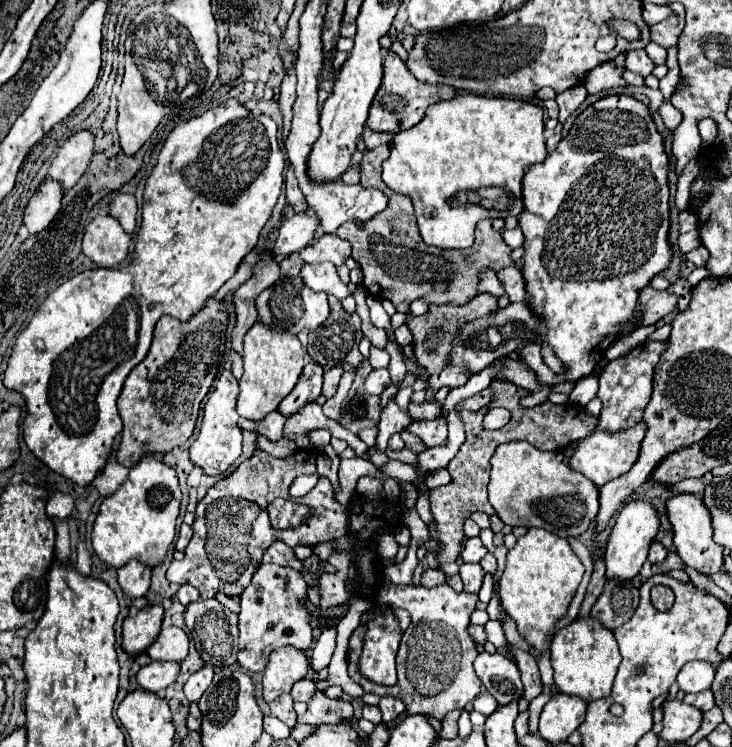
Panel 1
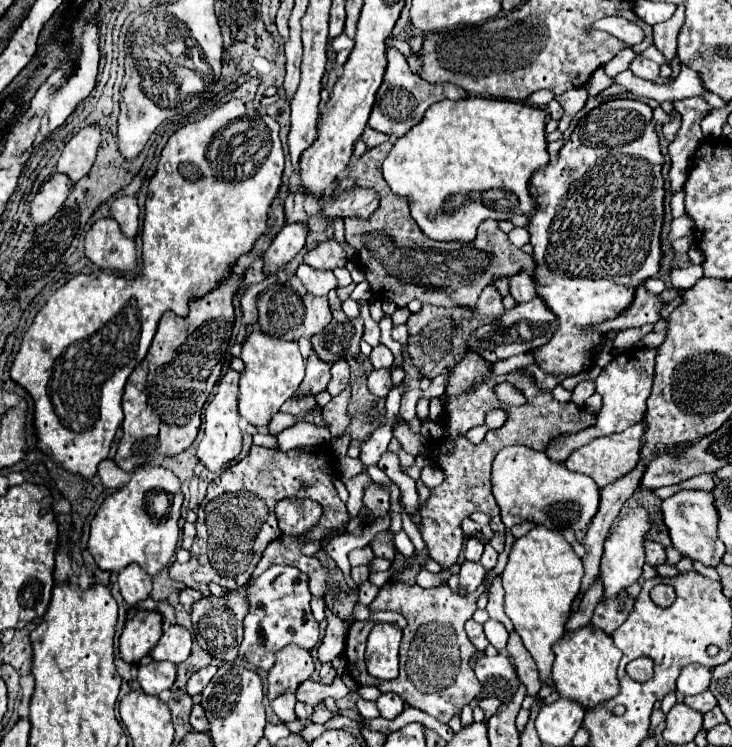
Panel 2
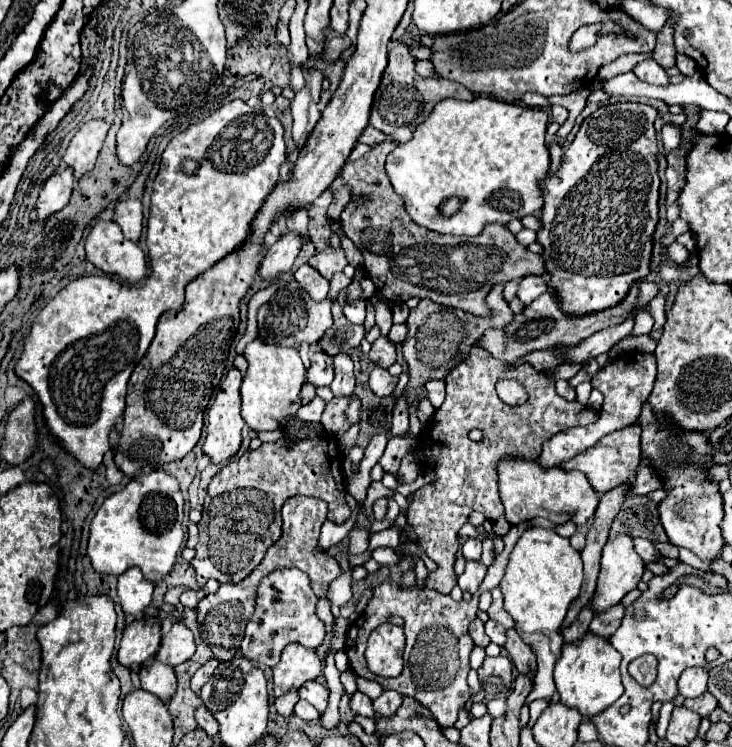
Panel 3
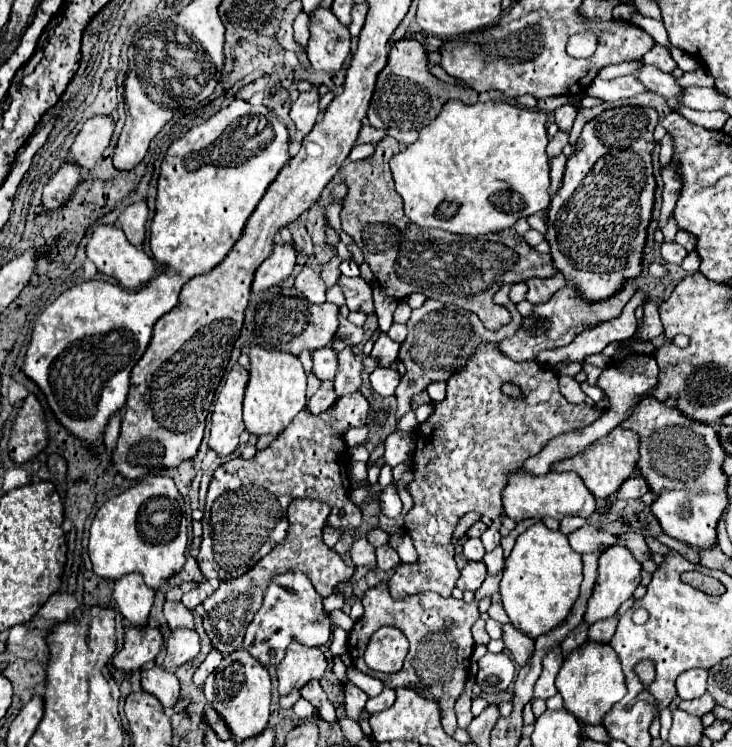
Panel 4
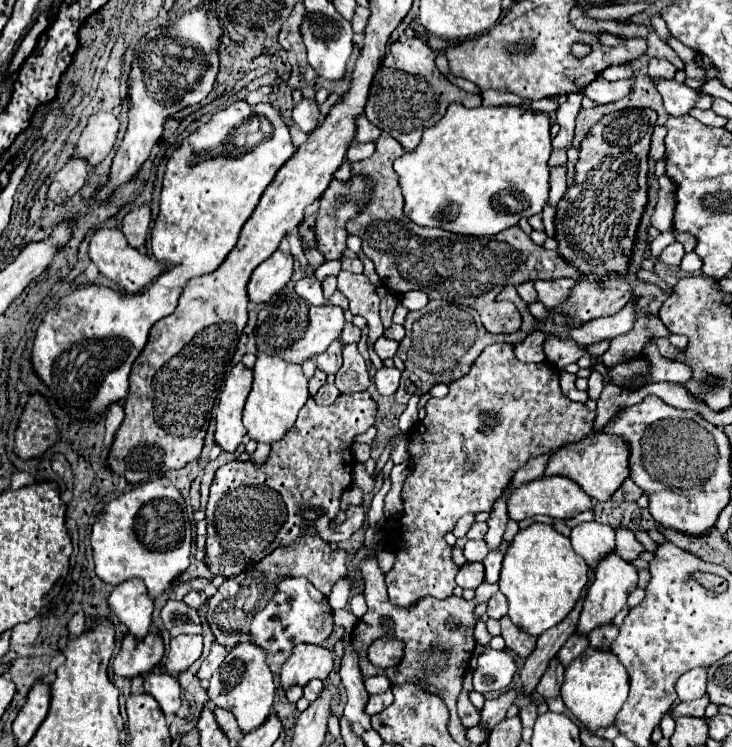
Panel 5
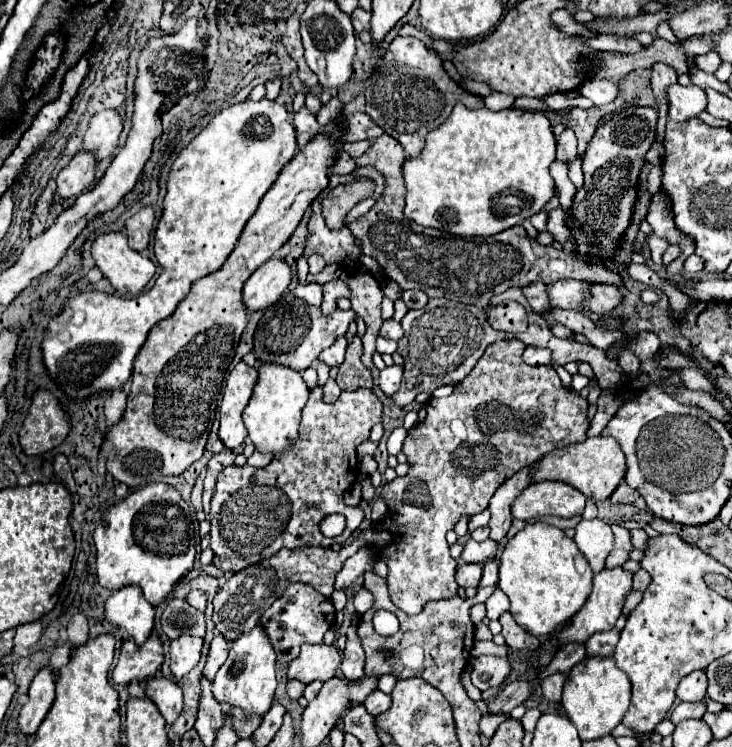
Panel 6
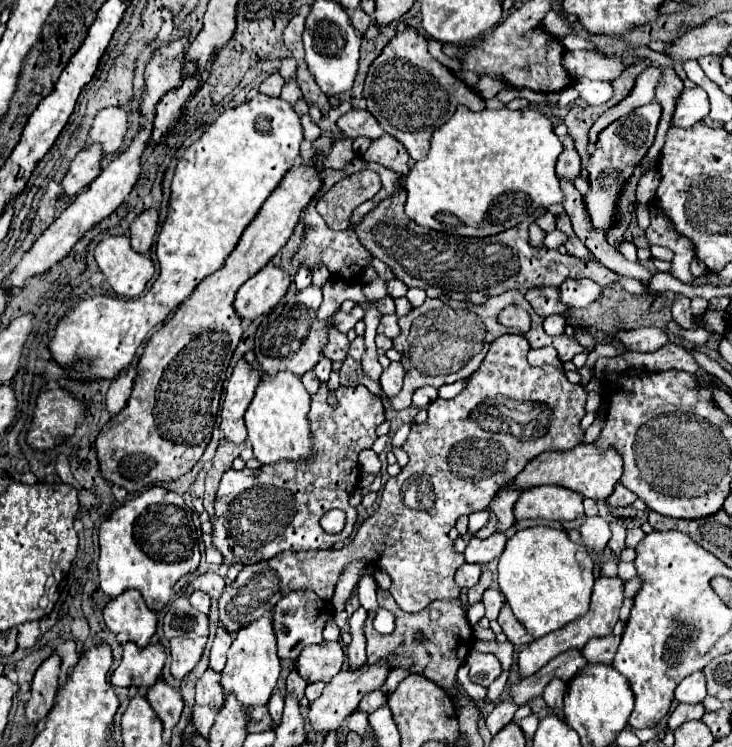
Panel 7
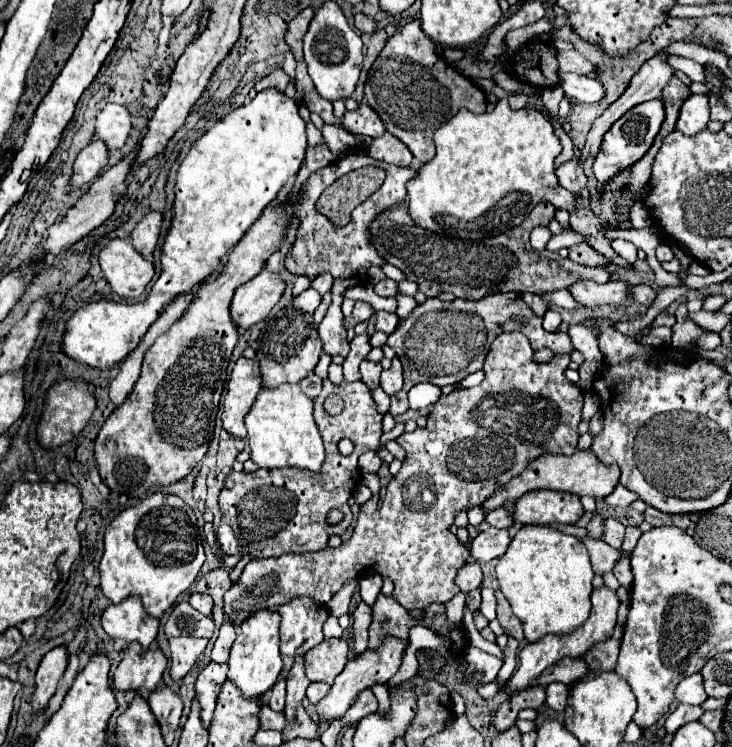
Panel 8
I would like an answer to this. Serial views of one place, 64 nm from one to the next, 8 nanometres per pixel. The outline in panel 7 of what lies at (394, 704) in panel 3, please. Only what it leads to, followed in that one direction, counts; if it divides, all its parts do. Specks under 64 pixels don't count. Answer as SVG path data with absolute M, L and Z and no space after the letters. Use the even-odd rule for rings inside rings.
M374 690L374 692L368 692L368 694L362 698L362 702L358 704L358 710L366 712L366 714L372 714L372 712L374 712L376 708L380 708L384 702L386 702L384 692L382 692L382 690Z

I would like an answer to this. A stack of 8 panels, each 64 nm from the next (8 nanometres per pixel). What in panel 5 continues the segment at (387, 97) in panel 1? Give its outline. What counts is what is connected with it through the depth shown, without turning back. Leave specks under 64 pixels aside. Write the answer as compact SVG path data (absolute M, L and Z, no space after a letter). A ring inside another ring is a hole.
M398 38L392 42L388 54L382 58L378 72L370 84L368 102L364 108L366 118L396 138L406 152L416 150L424 130L432 128L448 110L448 104L460 102L468 108L480 106L480 94L466 94L436 68L436 54L420 38Z

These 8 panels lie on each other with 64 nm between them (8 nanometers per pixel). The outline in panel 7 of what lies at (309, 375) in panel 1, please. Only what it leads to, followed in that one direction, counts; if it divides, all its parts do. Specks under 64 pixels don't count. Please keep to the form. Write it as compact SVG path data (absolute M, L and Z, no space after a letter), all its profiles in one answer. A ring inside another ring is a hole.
M328 324L326 330L328 330L328 344L322 350L324 356L330 360L344 360L348 354L348 346L350 346L346 334L340 332L334 324Z

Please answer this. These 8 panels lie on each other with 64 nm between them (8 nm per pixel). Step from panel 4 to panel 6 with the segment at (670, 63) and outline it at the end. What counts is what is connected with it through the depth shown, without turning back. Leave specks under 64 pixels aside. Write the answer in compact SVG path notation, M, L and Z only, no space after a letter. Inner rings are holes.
M654 64L652 66L652 78L650 86L654 92L654 98L658 100L658 130L656 130L656 142L662 144L664 134L666 134L666 120L668 120L668 88L670 84L678 82L678 74L672 66L668 64Z

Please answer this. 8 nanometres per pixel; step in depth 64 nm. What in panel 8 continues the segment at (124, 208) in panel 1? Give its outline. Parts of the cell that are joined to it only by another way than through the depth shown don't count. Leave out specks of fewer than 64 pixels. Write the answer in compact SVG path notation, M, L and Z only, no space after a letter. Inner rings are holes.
M148 212L140 224L132 230L132 244L134 248L146 256L152 258L156 246L158 246L158 238L160 238L160 228L162 228L162 214L160 212Z

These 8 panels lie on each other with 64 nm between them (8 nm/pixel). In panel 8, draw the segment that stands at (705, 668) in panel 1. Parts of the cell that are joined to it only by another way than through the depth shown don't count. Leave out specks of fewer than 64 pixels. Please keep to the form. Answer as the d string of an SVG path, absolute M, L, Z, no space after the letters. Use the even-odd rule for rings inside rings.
M696 672L692 676L688 676L686 680L682 680L676 688L676 700L682 704L690 704L690 706L702 706L706 700L706 692L702 686L702 674Z

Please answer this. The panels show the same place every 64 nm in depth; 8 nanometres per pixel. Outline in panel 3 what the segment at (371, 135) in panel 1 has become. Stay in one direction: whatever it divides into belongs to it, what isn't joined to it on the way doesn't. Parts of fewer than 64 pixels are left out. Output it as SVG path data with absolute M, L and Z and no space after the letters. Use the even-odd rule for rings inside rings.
M366 126L366 128L364 128L364 132L362 132L362 136L358 138L358 142L368 144L368 146L376 146L376 144L380 144L384 138L386 138L386 134L384 134L384 132L380 132L380 130L372 128L372 126Z

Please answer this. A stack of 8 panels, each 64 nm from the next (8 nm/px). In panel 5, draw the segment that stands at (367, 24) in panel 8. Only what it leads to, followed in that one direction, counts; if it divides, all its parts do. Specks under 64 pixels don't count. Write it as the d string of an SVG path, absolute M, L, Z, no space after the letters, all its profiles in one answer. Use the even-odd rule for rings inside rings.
M358 6L356 12L354 12L354 18L350 20L354 32L364 32L364 28L366 28L366 24L368 24L368 18L370 18L370 10Z

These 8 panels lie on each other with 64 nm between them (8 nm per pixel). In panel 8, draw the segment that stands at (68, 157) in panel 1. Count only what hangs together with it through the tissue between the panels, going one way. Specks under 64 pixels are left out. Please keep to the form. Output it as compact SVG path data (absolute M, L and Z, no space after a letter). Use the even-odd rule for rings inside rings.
M108 104L96 118L96 138L104 140L110 150L122 148L130 130L132 116L122 104Z

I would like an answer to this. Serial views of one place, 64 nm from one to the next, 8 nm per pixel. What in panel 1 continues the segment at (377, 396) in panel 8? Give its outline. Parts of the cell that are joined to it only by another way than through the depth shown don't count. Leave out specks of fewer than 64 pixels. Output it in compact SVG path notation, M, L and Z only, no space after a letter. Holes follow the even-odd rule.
M334 366L334 368L330 368L330 370L324 372L324 388L322 388L322 394L326 398L332 398L336 394L338 382L340 382L342 374L344 374L344 368L342 366Z

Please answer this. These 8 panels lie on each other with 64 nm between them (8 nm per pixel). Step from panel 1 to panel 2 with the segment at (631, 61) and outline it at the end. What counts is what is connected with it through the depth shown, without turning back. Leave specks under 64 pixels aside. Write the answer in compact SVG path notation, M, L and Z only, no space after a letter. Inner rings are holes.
M638 56L632 64L630 64L630 70L636 74L636 76L640 76L640 78L644 78L644 80L656 80L660 74L660 66L656 64L656 62L652 62L652 60L646 60L646 58L642 58L642 56Z

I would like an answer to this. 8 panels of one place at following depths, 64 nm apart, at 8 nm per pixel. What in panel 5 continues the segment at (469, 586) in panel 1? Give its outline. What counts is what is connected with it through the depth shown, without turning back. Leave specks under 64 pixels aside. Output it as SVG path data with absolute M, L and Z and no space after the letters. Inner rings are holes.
M466 562L464 566L460 566L458 576L456 576L456 584L462 588L478 588L484 580L484 566L480 562Z

